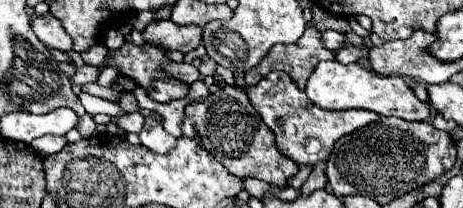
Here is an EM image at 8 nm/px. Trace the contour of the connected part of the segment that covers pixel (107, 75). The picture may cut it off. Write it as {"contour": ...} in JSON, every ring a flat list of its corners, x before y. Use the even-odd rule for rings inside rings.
{"contour":[[104,67,96,81,100,86,109,87,117,78,117,70,112,67]]}

